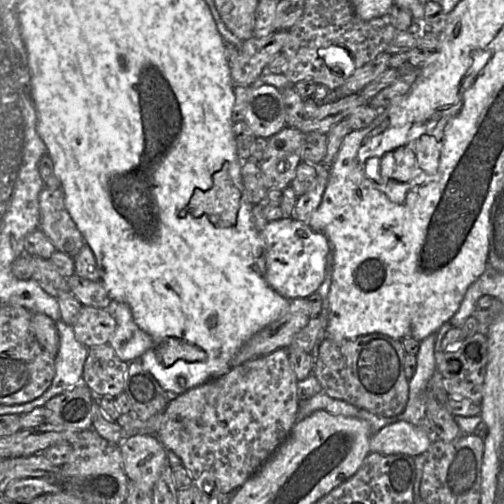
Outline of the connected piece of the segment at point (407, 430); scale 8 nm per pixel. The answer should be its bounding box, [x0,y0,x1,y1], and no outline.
[370,421,433,457]

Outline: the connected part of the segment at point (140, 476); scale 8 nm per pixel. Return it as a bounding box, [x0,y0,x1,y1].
[118,434,167,493]

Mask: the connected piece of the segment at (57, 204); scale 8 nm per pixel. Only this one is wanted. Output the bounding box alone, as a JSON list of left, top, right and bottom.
[39,187,85,258]

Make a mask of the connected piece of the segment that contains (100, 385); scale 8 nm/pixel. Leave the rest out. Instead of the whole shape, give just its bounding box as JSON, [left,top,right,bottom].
[83,344,128,397]

